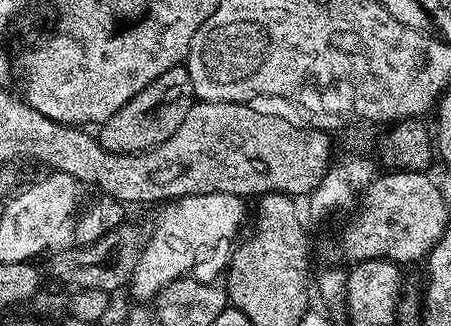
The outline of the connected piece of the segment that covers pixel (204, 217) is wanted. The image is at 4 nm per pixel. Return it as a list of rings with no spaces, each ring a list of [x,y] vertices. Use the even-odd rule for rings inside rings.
[[[196,194],[167,203],[161,209],[163,212],[159,214],[150,237],[147,235],[141,245],[139,261],[128,284],[129,290],[134,291],[138,299],[135,301],[153,301],[160,289],[187,275],[190,267],[201,258],[202,252],[232,239],[246,220],[246,204],[243,197],[232,194]]]

